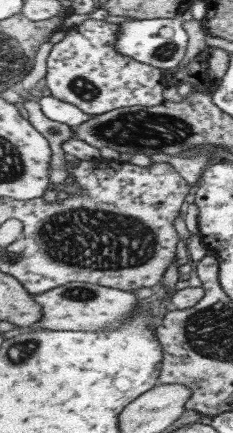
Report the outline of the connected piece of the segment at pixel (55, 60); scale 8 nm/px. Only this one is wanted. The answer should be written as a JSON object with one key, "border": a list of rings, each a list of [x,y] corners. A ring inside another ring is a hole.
{"border":[[[85,19],[81,24],[68,28],[67,32],[63,35],[63,38],[59,42],[52,45],[46,58],[47,69],[44,78],[45,86],[47,89],[49,89],[50,96],[65,103],[75,105],[77,109],[83,111],[83,113],[89,115],[90,117],[100,115],[101,113],[106,113],[107,111],[112,111],[113,109],[118,109],[119,107],[132,105],[155,106],[161,104],[164,101],[161,94],[164,93],[163,88],[165,86],[165,76],[163,75],[163,71],[149,64],[132,60],[125,55],[119,54],[119,52],[115,52],[115,37],[117,37],[117,33],[119,33],[119,24],[107,23],[106,20],[97,19]]]}

